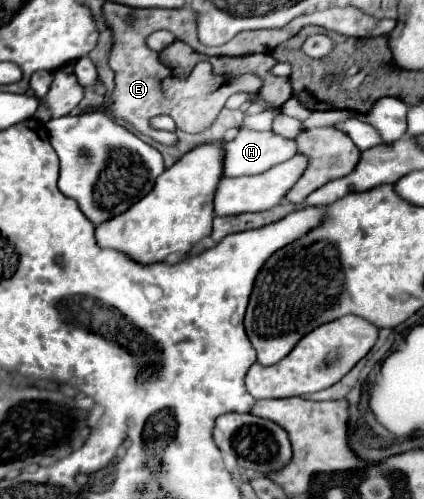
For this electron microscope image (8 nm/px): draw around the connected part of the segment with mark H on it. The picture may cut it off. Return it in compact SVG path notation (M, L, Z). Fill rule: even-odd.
M240 128L240 134L224 144L224 174L252 176L270 170L272 166L296 156L296 140L268 132Z

